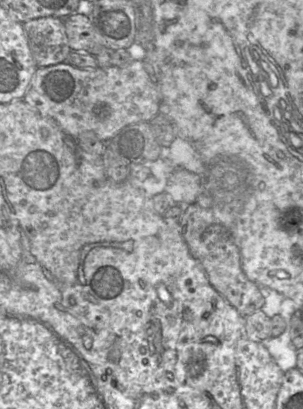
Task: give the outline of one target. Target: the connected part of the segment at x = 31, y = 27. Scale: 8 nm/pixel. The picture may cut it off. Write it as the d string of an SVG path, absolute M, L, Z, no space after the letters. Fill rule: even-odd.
M52 16L40 17L23 23L23 29L38 67L66 62L71 48L63 19Z

